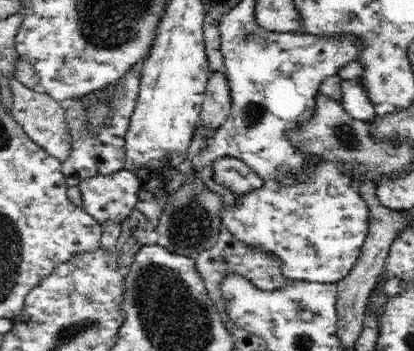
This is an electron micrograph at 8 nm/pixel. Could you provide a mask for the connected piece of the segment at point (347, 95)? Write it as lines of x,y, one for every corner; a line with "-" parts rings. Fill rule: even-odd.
342,79
342,98
339,100
344,110
356,120
372,120
377,114
374,112
374,105
368,97
368,91
358,79

